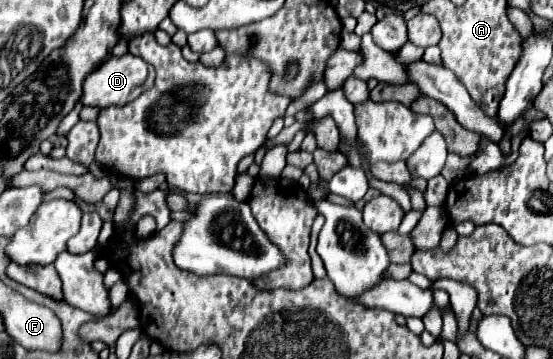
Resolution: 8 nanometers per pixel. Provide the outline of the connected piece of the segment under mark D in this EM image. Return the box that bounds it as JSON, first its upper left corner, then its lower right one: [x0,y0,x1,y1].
[80,52,148,108]

